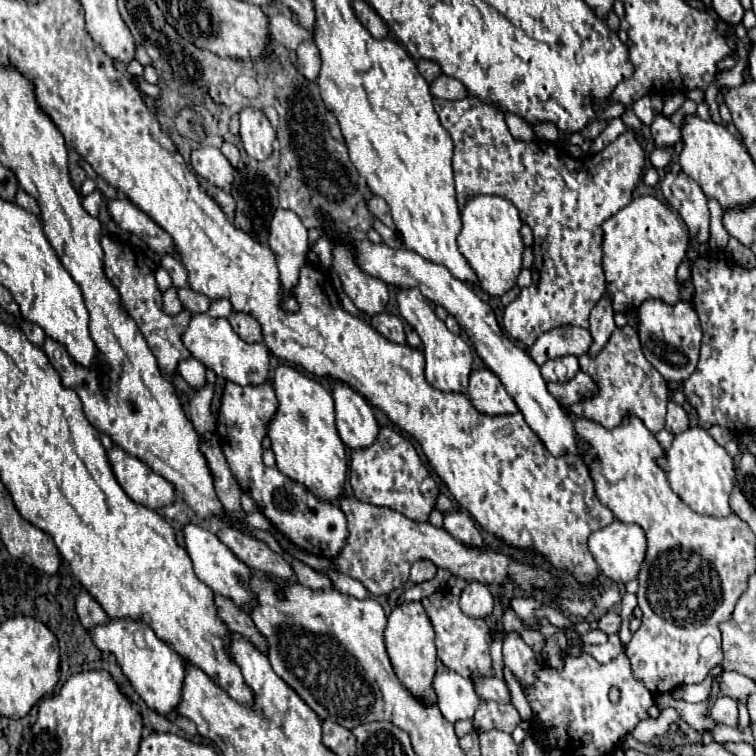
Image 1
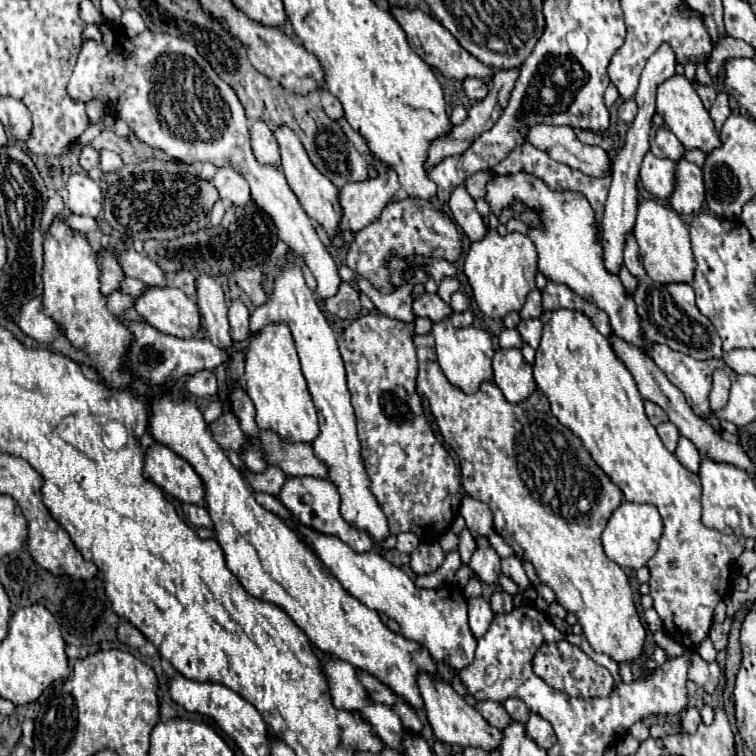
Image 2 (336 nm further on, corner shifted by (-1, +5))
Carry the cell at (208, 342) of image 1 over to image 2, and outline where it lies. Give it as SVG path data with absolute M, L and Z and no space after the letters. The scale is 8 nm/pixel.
M145 286L133 302L137 314L159 332L179 338L191 338L199 332L199 308L195 300L187 298L179 288Z

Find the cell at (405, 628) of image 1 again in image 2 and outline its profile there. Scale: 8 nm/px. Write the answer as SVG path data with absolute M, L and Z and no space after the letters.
M421 674L419 680L419 690L425 702L425 714L433 726L433 732L439 740L447 744L461 744L461 746L473 746L473 748L483 748L485 752L497 750L497 744L501 744L501 730L493 728L473 706L469 706L463 696L459 696L453 686L449 686L443 678L439 676L429 676Z

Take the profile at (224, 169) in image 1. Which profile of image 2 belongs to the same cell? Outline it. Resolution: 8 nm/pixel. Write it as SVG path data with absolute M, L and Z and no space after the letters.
M231 166L219 168L211 182L217 188L221 200L229 200L233 206L245 206L247 202L251 202L247 180L241 174L237 174Z

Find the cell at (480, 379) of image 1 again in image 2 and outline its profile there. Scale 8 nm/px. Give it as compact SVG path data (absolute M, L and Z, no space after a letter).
M501 348L495 352L493 382L501 388L503 396L511 404L517 404L517 402L529 398L537 390L531 364L525 362L519 348L507 348L507 350Z

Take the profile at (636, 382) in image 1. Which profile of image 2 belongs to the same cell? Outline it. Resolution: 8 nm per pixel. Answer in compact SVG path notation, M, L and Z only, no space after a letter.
M659 424L657 426L657 434L659 434L659 438L663 440L663 444L667 446L667 450L669 452L675 452L675 448L677 448L677 440L679 440L679 432L677 432L677 428L673 426L673 424Z

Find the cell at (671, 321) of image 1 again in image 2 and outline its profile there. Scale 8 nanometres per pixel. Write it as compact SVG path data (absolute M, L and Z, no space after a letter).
M633 230L625 238L625 248L623 248L623 262L629 268L633 276L639 278L641 286L635 290L633 298L637 302L637 310L643 316L645 322L645 332L655 344L667 344L675 350L681 350L685 354L691 354L693 358L707 360L707 358L721 358L721 338L717 336L713 324L701 316L701 312L695 306L695 292L689 284L669 284L669 286L659 286L653 284L651 278L645 274L645 268L641 264L639 248L633 236Z

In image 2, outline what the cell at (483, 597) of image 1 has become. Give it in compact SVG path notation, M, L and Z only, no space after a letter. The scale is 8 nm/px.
M469 598L467 604L469 604L469 628L475 638L481 638L489 630L495 614L483 598Z

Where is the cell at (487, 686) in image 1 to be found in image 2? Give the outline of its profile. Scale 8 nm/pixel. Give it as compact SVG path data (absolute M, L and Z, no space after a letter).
M509 698L509 700L505 700L503 702L503 706L505 706L505 710L509 712L509 716L513 716L513 720L521 720L521 724L525 724L525 720L529 720L529 708L525 706L525 702L523 700L519 700L519 698Z

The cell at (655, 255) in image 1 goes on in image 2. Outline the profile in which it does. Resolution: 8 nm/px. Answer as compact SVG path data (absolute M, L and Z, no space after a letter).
M643 200L637 208L635 222L635 238L639 242L639 254L643 256L643 264L647 276L657 284L675 284L675 282L691 282L695 272L695 258L689 244L689 230L669 206L663 206L655 200Z

